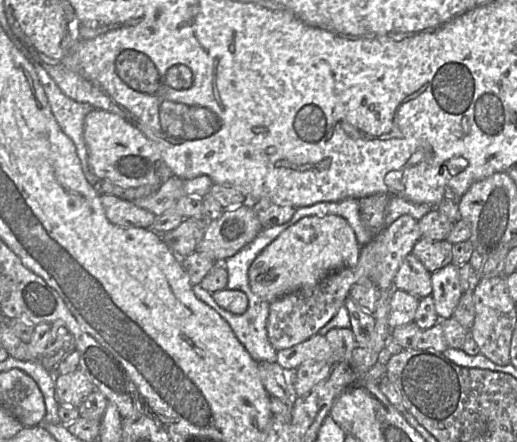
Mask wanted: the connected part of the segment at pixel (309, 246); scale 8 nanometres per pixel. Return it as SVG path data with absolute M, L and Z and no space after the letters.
M339 215L306 216L284 230L254 259L248 270L249 286L260 299L271 303L289 293L311 289L329 274L358 263L361 245L354 229Z

